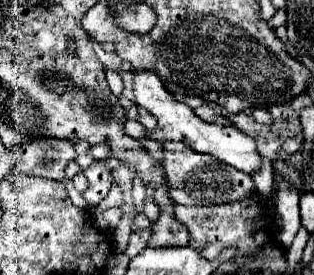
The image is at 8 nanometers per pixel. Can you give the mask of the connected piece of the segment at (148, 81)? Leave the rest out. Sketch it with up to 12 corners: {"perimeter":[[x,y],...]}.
{"perimeter":[[134,71],[140,107],[158,119],[150,139],[260,171],[256,141],[202,121],[154,73]]}

